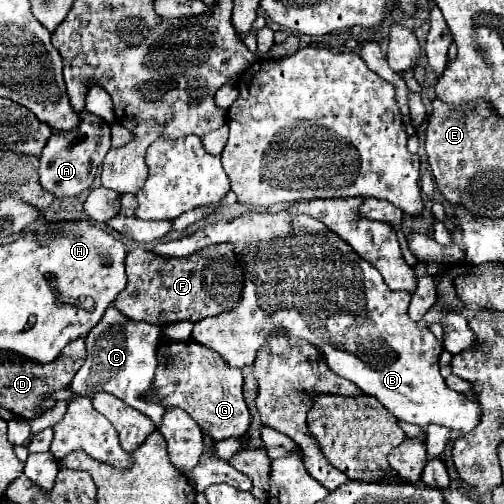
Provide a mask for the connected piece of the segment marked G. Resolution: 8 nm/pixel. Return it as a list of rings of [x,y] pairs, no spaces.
[[[164,342],[158,348],[158,368],[154,384],[144,398],[160,402],[164,408],[180,408],[194,418],[202,432],[214,442],[240,436],[250,426],[250,412],[244,400],[244,376],[240,368],[232,368],[224,358],[198,342]]]

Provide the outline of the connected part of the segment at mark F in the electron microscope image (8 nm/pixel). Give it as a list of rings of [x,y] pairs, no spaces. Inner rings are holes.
[[[228,242],[202,248],[186,258],[166,258],[166,260],[162,256],[156,256],[150,250],[136,248],[136,250],[128,252],[126,274],[128,274],[128,286],[122,290],[120,298],[116,298],[114,306],[132,320],[144,320],[144,322],[152,322],[158,326],[166,326],[166,324],[180,322],[180,320],[198,322],[202,318],[222,314],[228,308],[234,310],[238,306],[238,302],[242,298],[242,290],[244,290],[244,268],[240,266],[238,256],[236,256],[234,248],[228,246]]]

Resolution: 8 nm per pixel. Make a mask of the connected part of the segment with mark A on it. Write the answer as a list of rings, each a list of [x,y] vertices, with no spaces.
[[[82,114],[80,128],[70,132],[54,132],[44,146],[40,154],[40,184],[46,192],[54,194],[56,198],[64,196],[78,196],[80,192],[88,190],[92,184],[98,164],[104,160],[104,156],[110,150],[110,130],[108,122],[94,116],[94,114]]]

